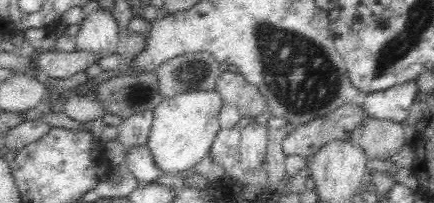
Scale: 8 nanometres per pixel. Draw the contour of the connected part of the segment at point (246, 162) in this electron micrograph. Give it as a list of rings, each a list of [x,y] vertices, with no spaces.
[[[251,120],[245,128],[241,129],[241,144],[239,144],[239,161],[251,171],[259,168],[266,160],[266,147],[268,144],[268,130]]]

